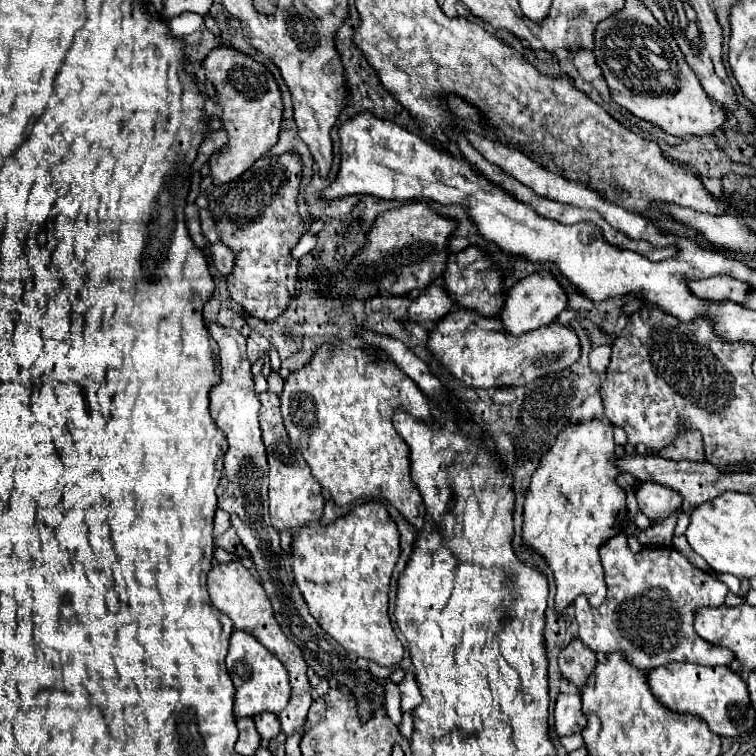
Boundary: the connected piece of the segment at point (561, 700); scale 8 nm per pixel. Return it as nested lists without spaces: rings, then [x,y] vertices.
[[[559,694],[555,704],[555,728],[559,736],[581,732],[587,724],[587,716],[583,716],[581,710],[581,698]]]

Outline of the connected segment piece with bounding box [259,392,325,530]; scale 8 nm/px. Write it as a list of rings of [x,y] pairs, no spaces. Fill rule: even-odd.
[[[273,392],[259,394],[261,410],[259,422],[263,432],[263,444],[267,448],[267,462],[269,462],[269,514],[271,522],[277,530],[285,528],[299,528],[303,524],[319,522],[323,516],[323,492],[321,484],[311,476],[307,462],[303,456],[291,446],[289,436],[285,432],[281,410],[279,410],[279,396]]]

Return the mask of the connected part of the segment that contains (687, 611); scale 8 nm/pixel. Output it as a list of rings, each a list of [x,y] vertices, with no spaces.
[[[619,534],[611,540],[607,540],[601,548],[601,562],[605,570],[605,582],[607,582],[607,598],[605,602],[593,610],[589,606],[587,598],[581,594],[575,598],[575,620],[579,624],[579,638],[593,650],[593,652],[621,652],[629,658],[629,662],[635,668],[651,670],[657,666],[665,666],[669,662],[693,662],[701,666],[727,666],[733,662],[735,654],[731,650],[725,650],[721,646],[711,646],[709,642],[701,640],[691,626],[685,626],[685,618],[691,618],[695,608],[699,606],[719,606],[725,602],[725,596],[729,588],[709,576],[707,572],[695,568],[681,552],[675,548],[643,548],[641,552],[631,552],[627,546],[627,536]]]

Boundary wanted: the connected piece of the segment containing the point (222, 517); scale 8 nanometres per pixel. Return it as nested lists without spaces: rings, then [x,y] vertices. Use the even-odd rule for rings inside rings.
[[[219,508],[217,514],[215,514],[215,528],[213,528],[213,534],[215,534],[215,536],[221,536],[229,526],[231,526],[231,524],[229,524],[227,512],[223,512],[223,510]]]

